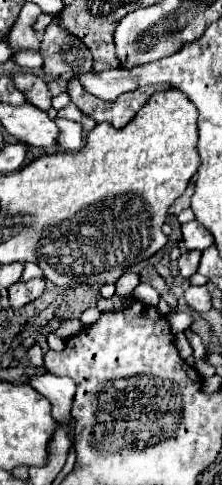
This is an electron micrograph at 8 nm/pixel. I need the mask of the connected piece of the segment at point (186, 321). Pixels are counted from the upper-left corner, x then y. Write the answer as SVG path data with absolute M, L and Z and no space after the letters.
M179 311L179 313L169 313L169 323L171 323L171 329L175 329L175 333L177 333L177 331L185 333L187 329L191 329L193 317L191 317L189 313L185 313L185 311Z

